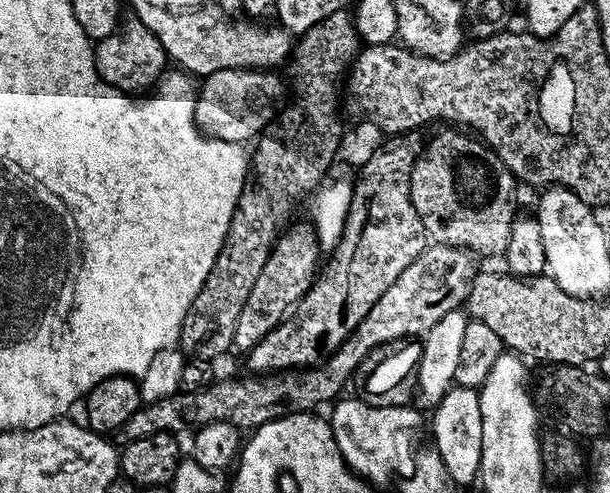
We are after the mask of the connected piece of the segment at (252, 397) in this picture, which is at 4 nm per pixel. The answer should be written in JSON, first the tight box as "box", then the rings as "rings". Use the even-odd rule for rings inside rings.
{"box":[117,243,478,442],"rings":[[[435,243],[427,245],[420,257],[373,303],[356,330],[322,364],[307,369],[250,374],[248,378],[236,380],[218,378],[195,392],[179,390],[151,404],[143,403],[136,414],[132,414],[132,418],[128,418],[128,422],[118,429],[117,439],[129,442],[161,432],[182,434],[185,428],[197,430],[203,424],[217,422],[235,424],[240,430],[253,430],[276,417],[313,411],[324,402],[335,401],[372,349],[381,344],[401,341],[400,338],[406,336],[424,336],[445,314],[457,311],[465,303],[470,283],[478,272],[474,260],[473,253],[465,248]]]}

